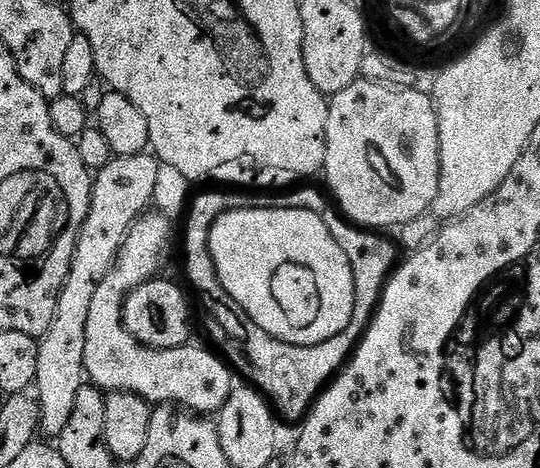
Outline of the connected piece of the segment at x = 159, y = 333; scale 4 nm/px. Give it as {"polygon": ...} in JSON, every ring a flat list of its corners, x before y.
{"polygon":[[158,277,148,279,146,283,130,291,122,311,122,321,127,333,131,333,131,337,135,337,135,341,139,341,144,347,155,347,158,351,186,346,192,340,189,338,193,335,193,311,189,308,190,296,186,288,182,287,169,279]]}

